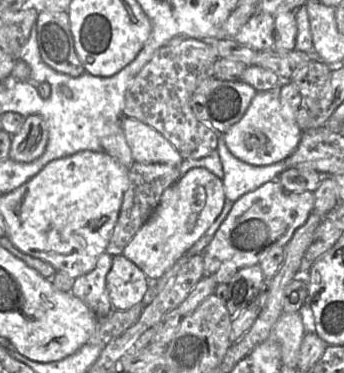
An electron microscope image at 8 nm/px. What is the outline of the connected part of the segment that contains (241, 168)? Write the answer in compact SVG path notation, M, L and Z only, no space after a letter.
M222 135L218 138L217 152L223 166L225 197L232 202L275 180L281 174L281 165L286 162L283 160L267 166L245 163L230 152Z

